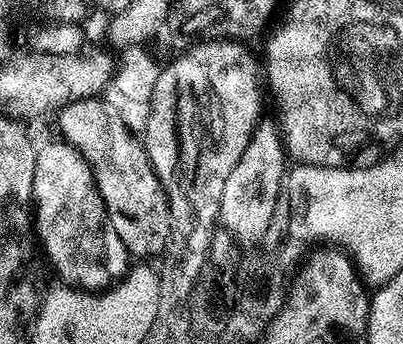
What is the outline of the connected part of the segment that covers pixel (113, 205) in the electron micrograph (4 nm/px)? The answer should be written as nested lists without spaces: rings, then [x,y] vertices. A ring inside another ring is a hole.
[[[98,98],[82,99],[57,112],[59,131],[64,140],[78,151],[79,156],[91,166],[95,184],[107,206],[107,216],[117,229],[117,237],[125,241],[132,256],[155,255],[164,250],[168,235],[172,231],[170,206],[167,195],[153,170],[131,171],[131,163],[144,162],[144,144],[136,140],[127,131],[119,131],[123,123],[107,111],[107,107]],[[99,131],[111,131],[108,135],[99,135]]]

